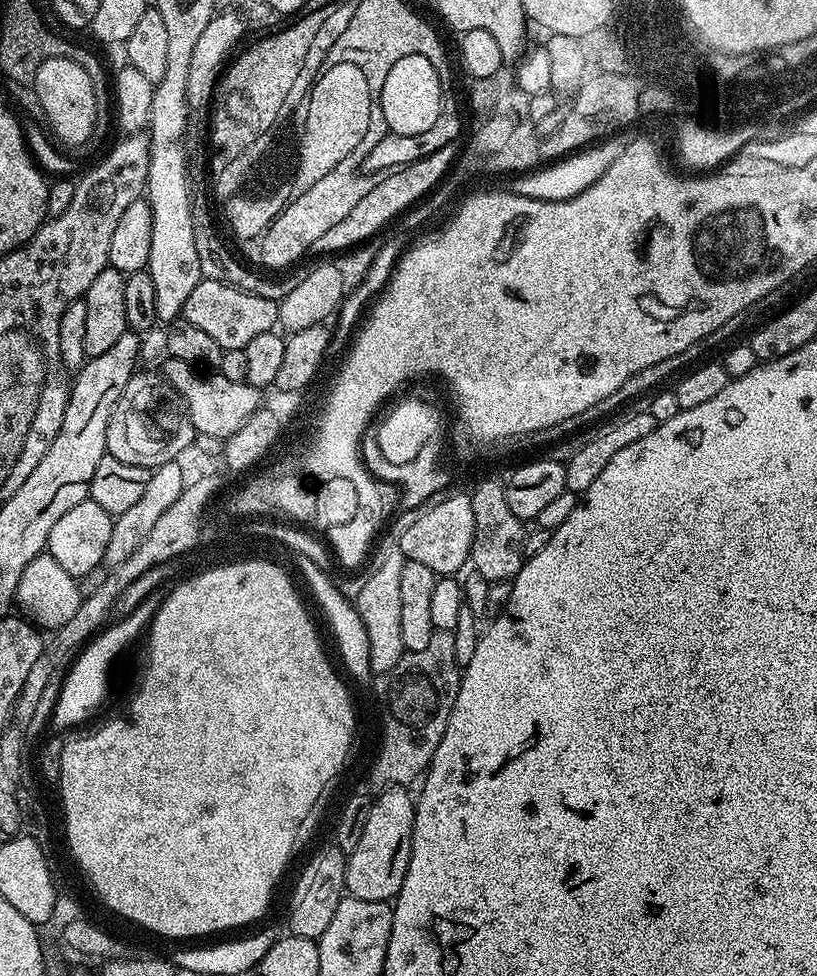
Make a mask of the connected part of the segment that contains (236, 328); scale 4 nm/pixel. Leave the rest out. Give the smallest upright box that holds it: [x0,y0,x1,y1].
[182,278,280,350]

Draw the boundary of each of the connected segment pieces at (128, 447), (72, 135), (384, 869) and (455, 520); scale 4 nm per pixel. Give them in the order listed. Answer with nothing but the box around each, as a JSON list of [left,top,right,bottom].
[[106,371,198,470],[34,56,97,145],[344,786,416,902],[398,495,474,577]]

